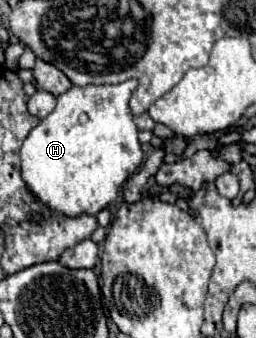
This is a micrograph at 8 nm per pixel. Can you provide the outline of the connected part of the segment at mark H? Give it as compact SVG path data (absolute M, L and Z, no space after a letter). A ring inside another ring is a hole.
M134 78L118 86L72 86L68 92L58 96L56 108L26 136L20 148L22 180L42 204L48 204L48 208L52 208L54 212L76 218L82 214L96 216L116 200L118 190L134 172L138 172L144 160L138 142L138 130L128 106L128 100L136 86L138 80Z

